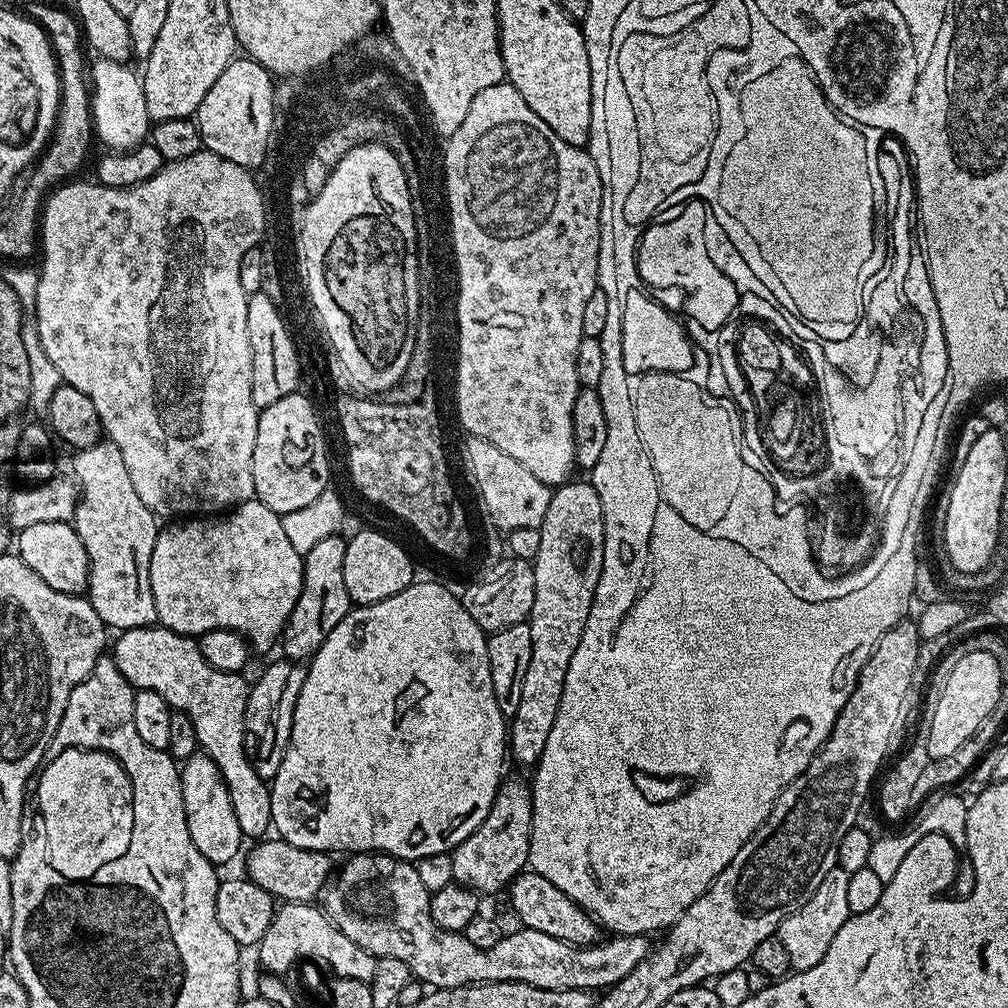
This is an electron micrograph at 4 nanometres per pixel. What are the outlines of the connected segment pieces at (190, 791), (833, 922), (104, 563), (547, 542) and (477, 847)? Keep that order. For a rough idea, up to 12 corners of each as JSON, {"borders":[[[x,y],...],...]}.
{"borders":[[[214,758],[180,768],[186,830],[214,865],[246,838]],[[832,868],[778,935],[795,971],[818,966],[850,915]],[[101,438],[73,456],[86,598],[153,627],[158,517]],[[587,479],[559,485],[532,561],[532,649],[506,748],[554,730],[604,561]],[[501,781],[450,854],[453,881],[501,893],[528,864],[531,785]]]}

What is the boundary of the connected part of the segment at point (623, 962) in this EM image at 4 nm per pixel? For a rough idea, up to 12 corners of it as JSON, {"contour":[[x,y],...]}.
{"contour":[[357,852],[322,911],[429,989],[595,993],[648,936],[571,944],[523,926],[478,950],[442,930],[411,860]]}

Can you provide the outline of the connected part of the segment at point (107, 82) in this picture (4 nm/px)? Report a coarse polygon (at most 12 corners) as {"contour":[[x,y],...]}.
{"contour":[[119,60],[90,68],[92,122],[108,150],[150,136],[139,71]]}

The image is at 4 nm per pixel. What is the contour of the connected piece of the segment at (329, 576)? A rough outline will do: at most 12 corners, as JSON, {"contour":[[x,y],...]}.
{"contour":[[337,534],[304,555],[302,594],[278,641],[311,661],[354,605]]}

